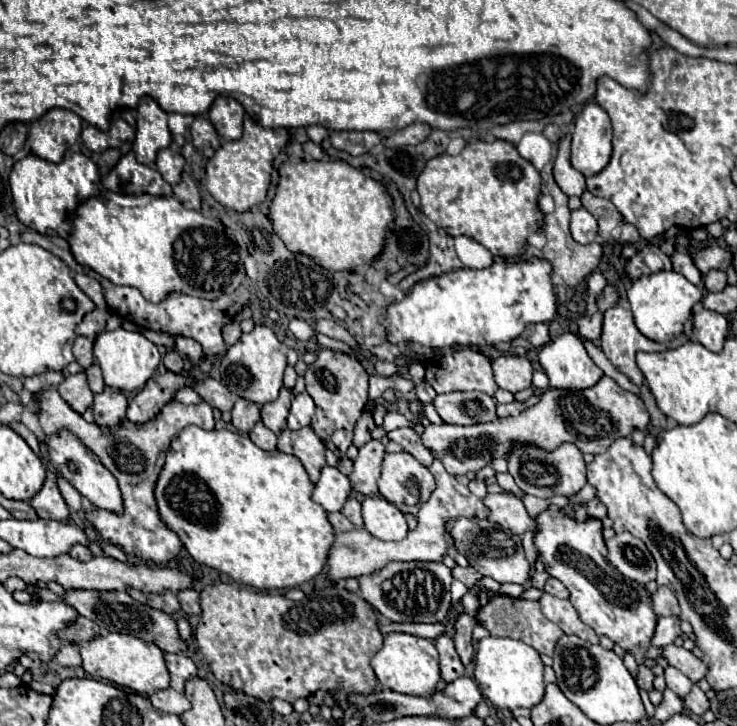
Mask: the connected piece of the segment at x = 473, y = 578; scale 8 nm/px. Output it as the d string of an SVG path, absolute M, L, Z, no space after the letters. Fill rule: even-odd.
M455 566L451 572L453 572L453 578L457 578L459 582L463 582L465 586L473 586L473 584L477 584L477 580L481 578L481 574L475 572L471 566L469 566L469 568Z

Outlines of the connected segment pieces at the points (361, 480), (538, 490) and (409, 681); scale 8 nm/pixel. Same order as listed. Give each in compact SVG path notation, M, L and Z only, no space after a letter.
M371 440L359 448L359 454L353 460L353 470L349 474L353 492L363 496L375 496L379 492L377 478L381 472L379 466L381 466L383 454L385 454L385 446L379 440Z
M517 444L515 448L511 448L507 464L509 464L509 474L525 494L533 494L545 500L549 500L555 494L573 496L587 482L585 460L579 448L575 448L575 444L561 444L551 452L543 452L543 448L535 448L533 444Z
M401 632L387 634L383 648L371 660L371 666L373 666L381 686L395 690L395 692L401 692L401 694L427 696L435 690L437 682L441 680L441 676L439 676L439 654L437 654L433 640L419 638L413 634L401 634Z

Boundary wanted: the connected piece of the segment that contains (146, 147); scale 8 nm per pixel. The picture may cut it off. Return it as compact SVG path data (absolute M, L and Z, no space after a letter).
M145 96L137 106L137 124L135 124L135 142L133 152L141 164L153 166L159 150L171 144L171 132L167 128L167 112L159 104Z

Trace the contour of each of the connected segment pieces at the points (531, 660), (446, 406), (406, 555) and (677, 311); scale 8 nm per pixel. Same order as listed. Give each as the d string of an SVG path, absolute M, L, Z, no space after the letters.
M483 638L477 642L475 656L475 682L479 684L483 696L497 708L513 710L513 708L533 708L543 700L545 682L543 682L543 662L539 652L513 638Z
M449 392L437 394L433 406L447 424L481 424L497 420L497 402L485 392Z
M435 460L431 464L431 474L435 476L435 490L431 494L431 498L421 506L417 518L417 528L413 532L409 532L403 540L399 542L385 542L375 538L373 534L369 534L367 530L351 530L351 532L337 532L335 534L335 542L333 548L329 552L327 558L327 566L329 566L329 574L327 578L331 582L337 580L345 580L345 578L359 578L363 574L373 574L381 568L385 568L391 562L411 562L411 560L441 560L447 552L447 542L445 542L445 524L455 520L457 516L467 516L467 518L487 518L489 510L487 506L469 492L467 486L459 484L445 468L439 460Z
M671 270L671 272L655 272L649 276L641 276L633 282L633 286L627 292L627 298L631 302L631 312L635 316L635 326L639 332L655 342L667 344L673 338L677 338L683 332L685 322L691 316L691 310L697 302L701 302L703 292L695 284L691 284L683 274Z

